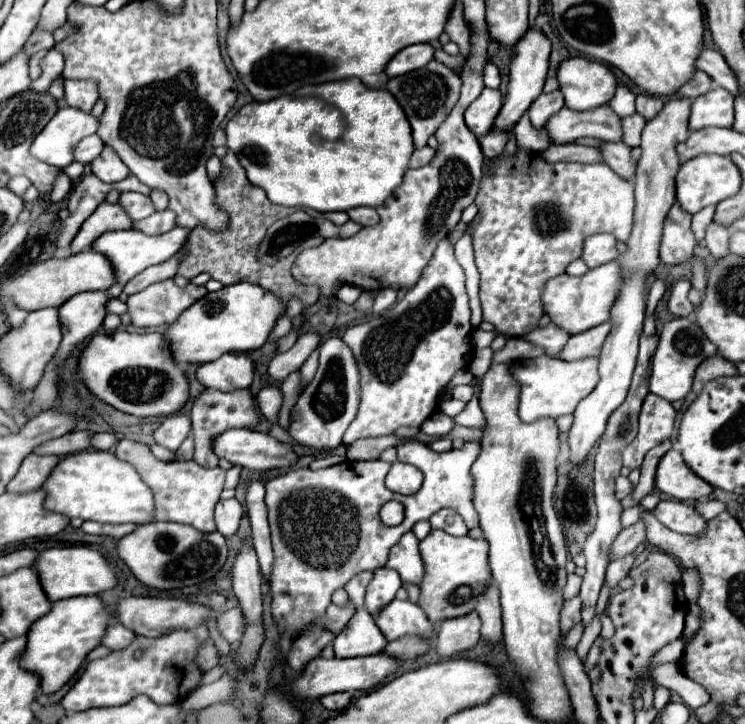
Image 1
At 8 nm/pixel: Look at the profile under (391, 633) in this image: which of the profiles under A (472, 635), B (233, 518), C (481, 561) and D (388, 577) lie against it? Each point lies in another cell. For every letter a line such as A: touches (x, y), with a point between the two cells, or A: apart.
A: touches (435, 633)
B: apart
C: touches (425, 613)
D: touches (384, 606)

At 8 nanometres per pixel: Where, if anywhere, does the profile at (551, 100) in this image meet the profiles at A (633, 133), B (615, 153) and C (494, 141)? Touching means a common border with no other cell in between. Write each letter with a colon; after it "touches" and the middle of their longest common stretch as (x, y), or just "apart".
A: apart
B: apart
C: apart

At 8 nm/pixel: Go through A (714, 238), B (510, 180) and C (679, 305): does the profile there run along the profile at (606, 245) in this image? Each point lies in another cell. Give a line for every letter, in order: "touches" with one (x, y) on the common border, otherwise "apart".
A: apart
B: touches (594, 234)
C: apart

